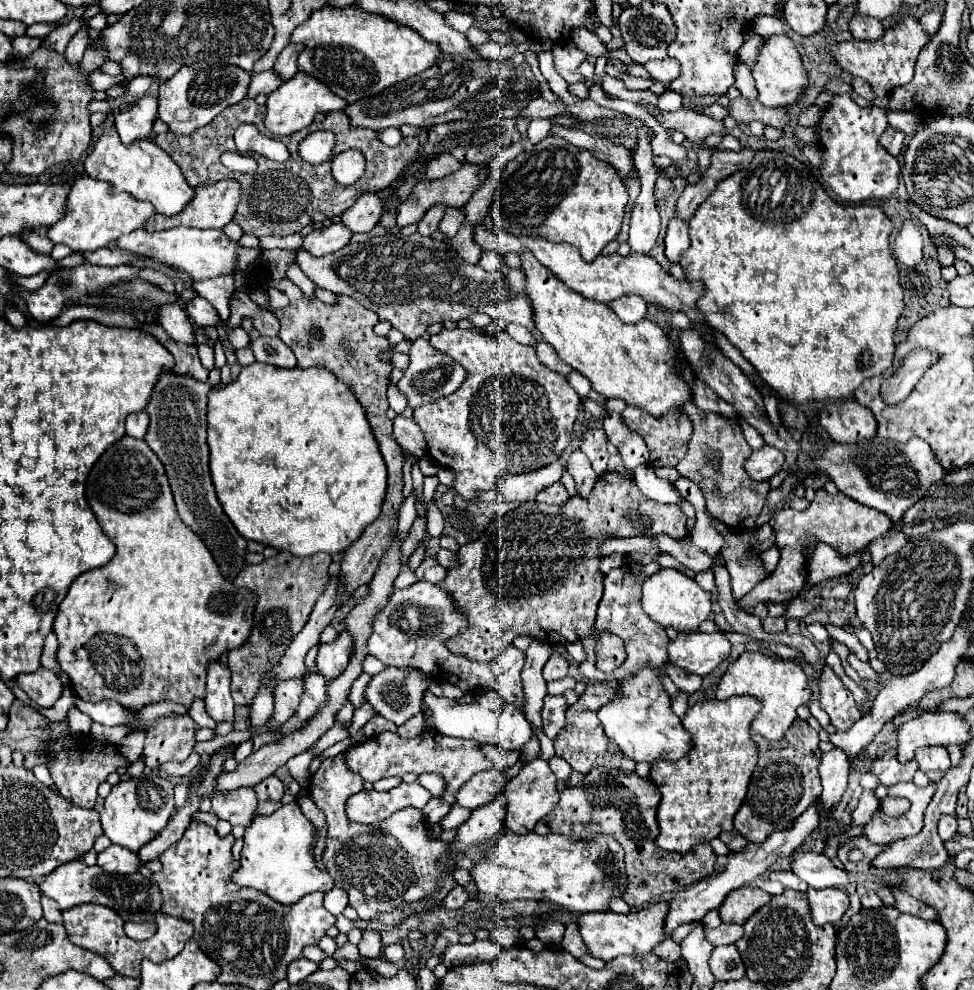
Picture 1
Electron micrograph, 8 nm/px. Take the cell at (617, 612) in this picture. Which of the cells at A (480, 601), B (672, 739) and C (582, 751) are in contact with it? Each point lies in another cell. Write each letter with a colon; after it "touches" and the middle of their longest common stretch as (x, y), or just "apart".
A: touches (609, 631)
B: touches (640, 669)
C: touches (600, 682)

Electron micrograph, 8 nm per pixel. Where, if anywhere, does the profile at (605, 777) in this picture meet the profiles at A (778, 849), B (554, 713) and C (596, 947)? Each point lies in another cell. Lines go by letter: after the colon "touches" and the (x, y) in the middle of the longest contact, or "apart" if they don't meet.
A: touches (691, 884)
B: apart
C: touches (647, 904)

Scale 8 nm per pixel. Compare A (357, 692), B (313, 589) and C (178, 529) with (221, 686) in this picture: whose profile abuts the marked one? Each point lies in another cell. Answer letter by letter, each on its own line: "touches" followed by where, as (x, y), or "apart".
A: apart
B: touches (230, 681)
C: touches (206, 675)

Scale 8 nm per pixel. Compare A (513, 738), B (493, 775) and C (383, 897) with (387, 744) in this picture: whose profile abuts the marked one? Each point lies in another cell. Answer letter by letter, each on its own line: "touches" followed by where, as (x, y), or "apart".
A: touches (474, 741)
B: touches (471, 776)
C: touches (350, 767)

